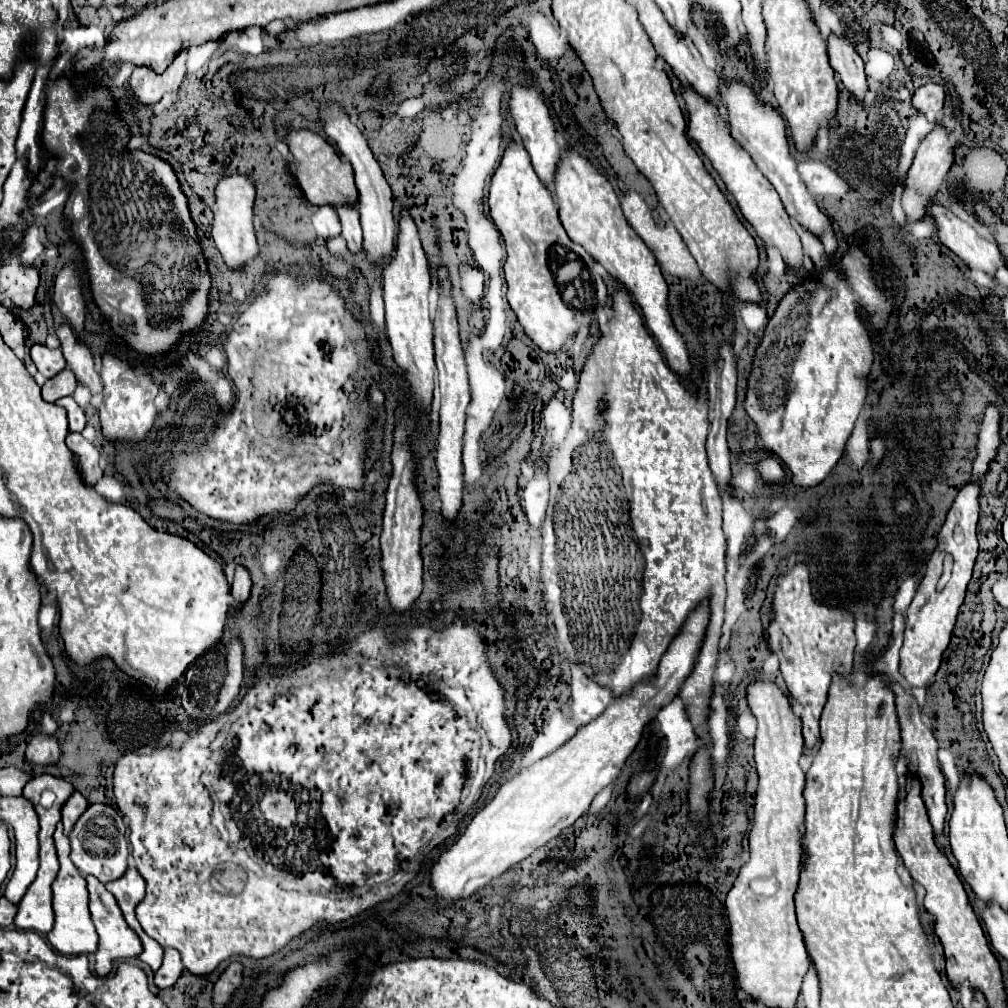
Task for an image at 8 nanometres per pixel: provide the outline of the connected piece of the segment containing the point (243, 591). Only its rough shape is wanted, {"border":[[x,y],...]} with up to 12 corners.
{"border":[[236,566],[232,596],[246,602],[252,578],[246,566]]}

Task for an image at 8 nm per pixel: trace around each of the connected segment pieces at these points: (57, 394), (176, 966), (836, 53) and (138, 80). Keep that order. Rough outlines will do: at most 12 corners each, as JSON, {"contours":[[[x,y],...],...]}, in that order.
{"contours":[[[62,370],[44,382],[42,398],[56,402],[70,396],[76,376]],[[174,948],[164,950],[164,962],[154,976],[158,988],[174,986],[184,970]],[[830,34],[830,66],[862,104],[868,96],[864,62],[848,40]],[[188,50],[162,74],[134,68],[128,84],[142,104],[156,104],[186,76]]]}

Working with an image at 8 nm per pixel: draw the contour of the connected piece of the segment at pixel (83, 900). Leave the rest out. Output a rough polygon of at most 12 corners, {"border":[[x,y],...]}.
{"border":[[56,826],[60,872],[54,880],[50,946],[92,954],[98,934],[86,880],[70,860],[70,842]]}

